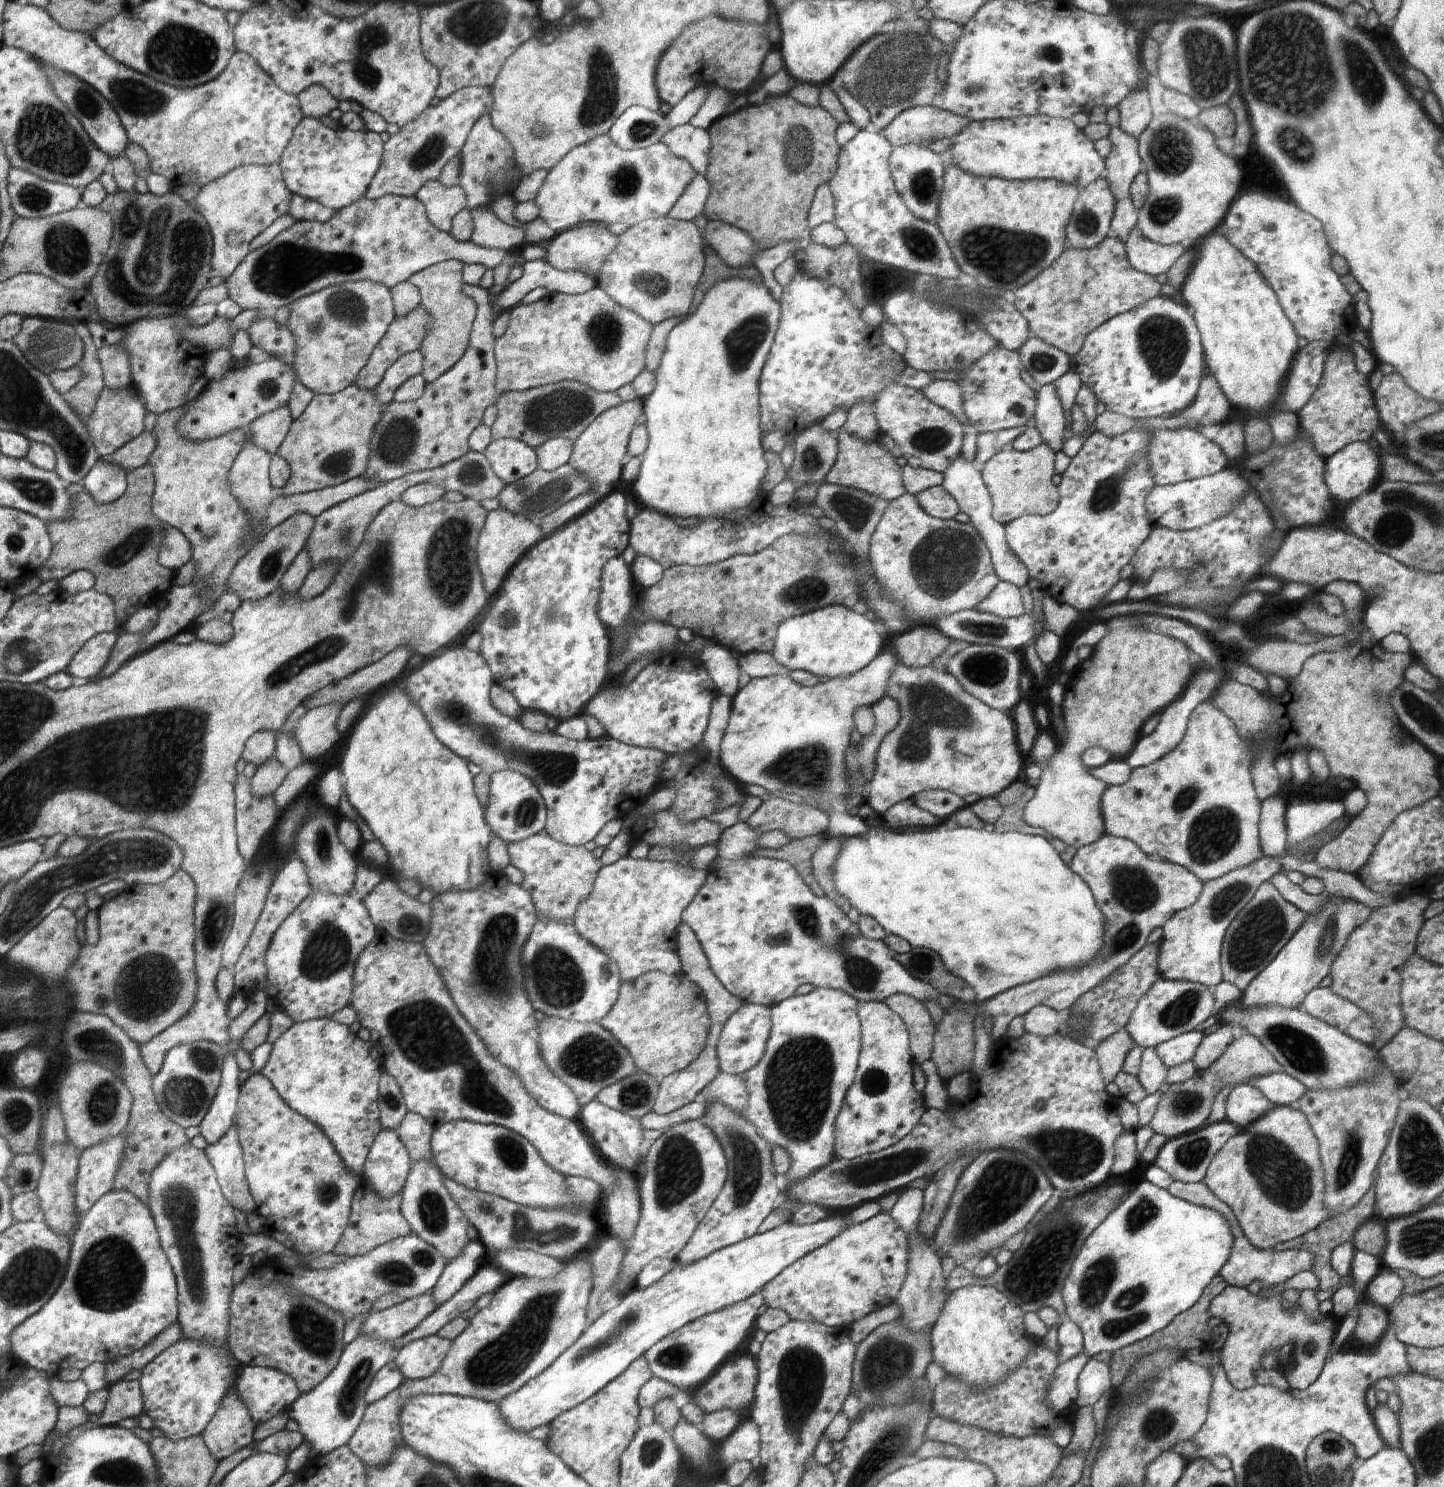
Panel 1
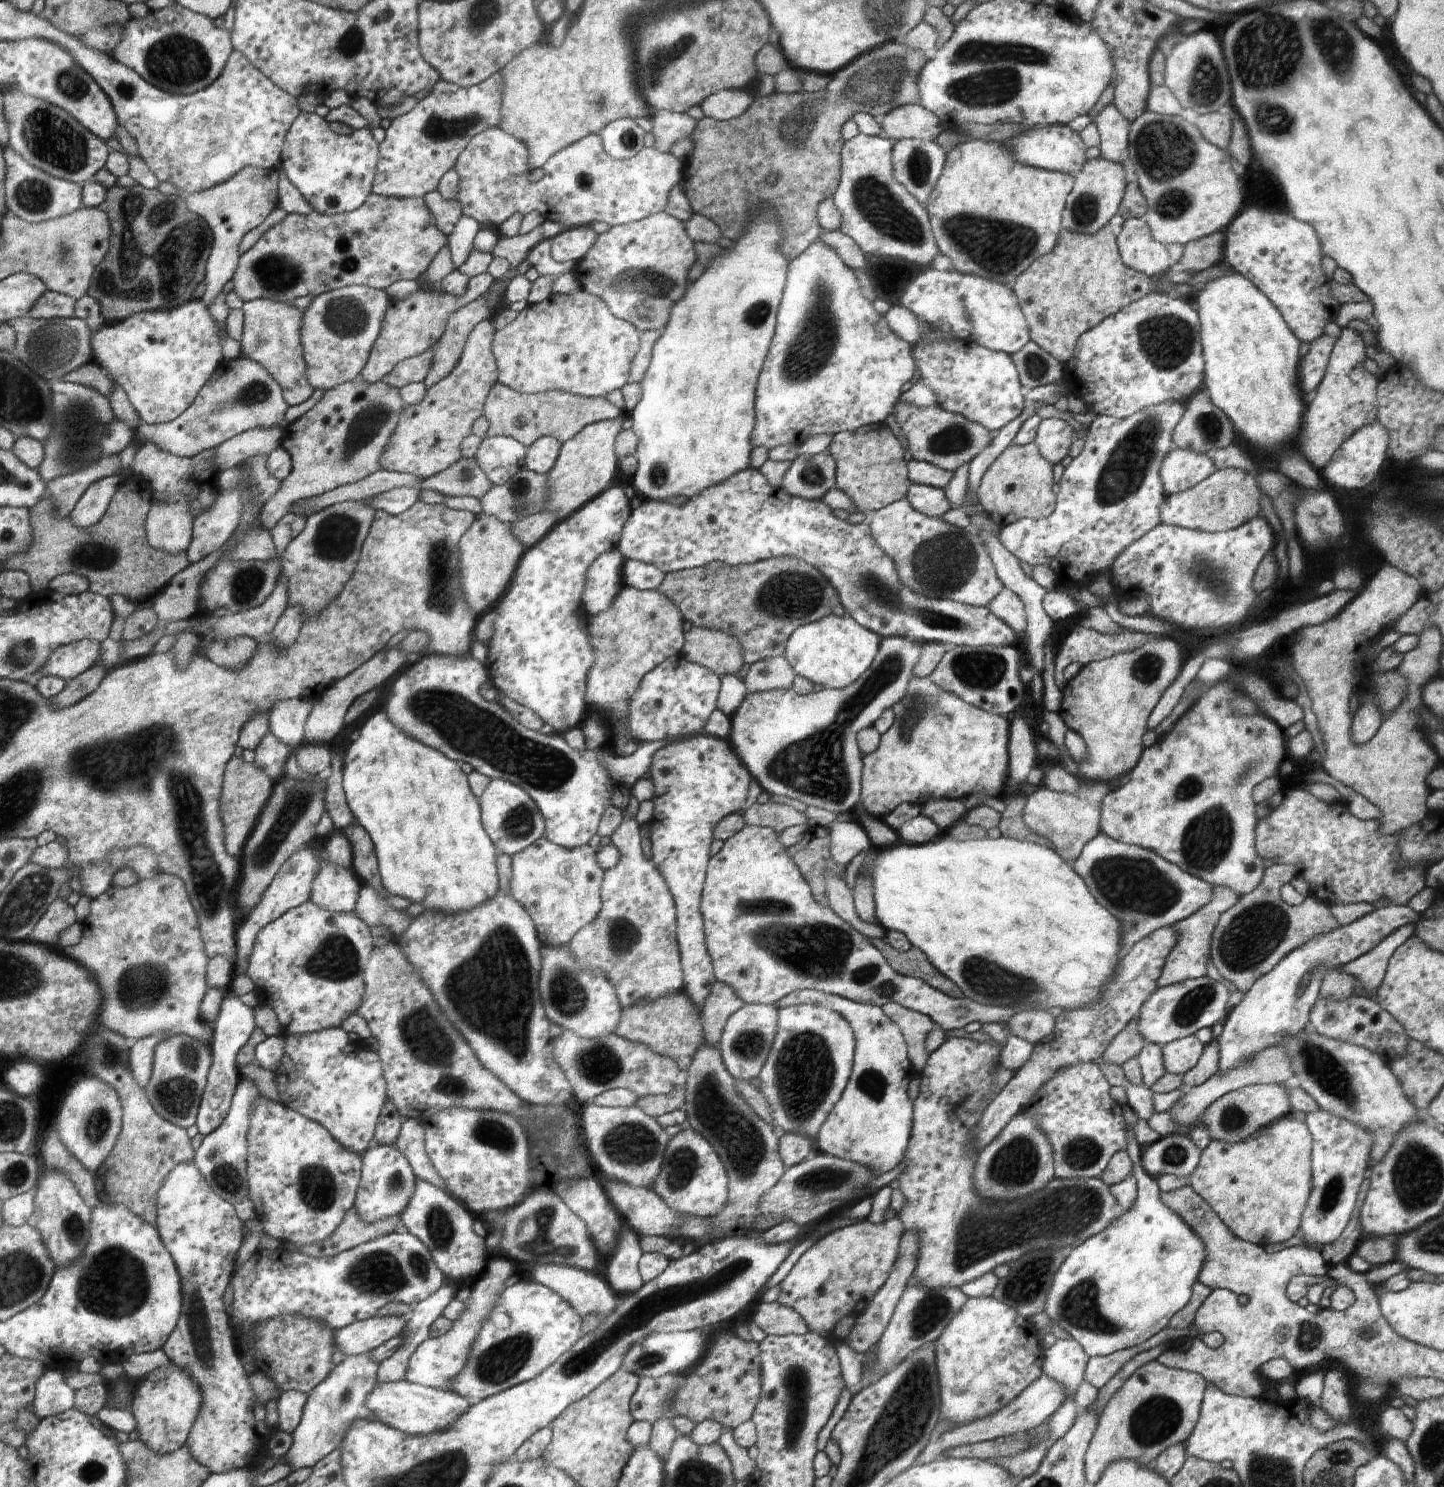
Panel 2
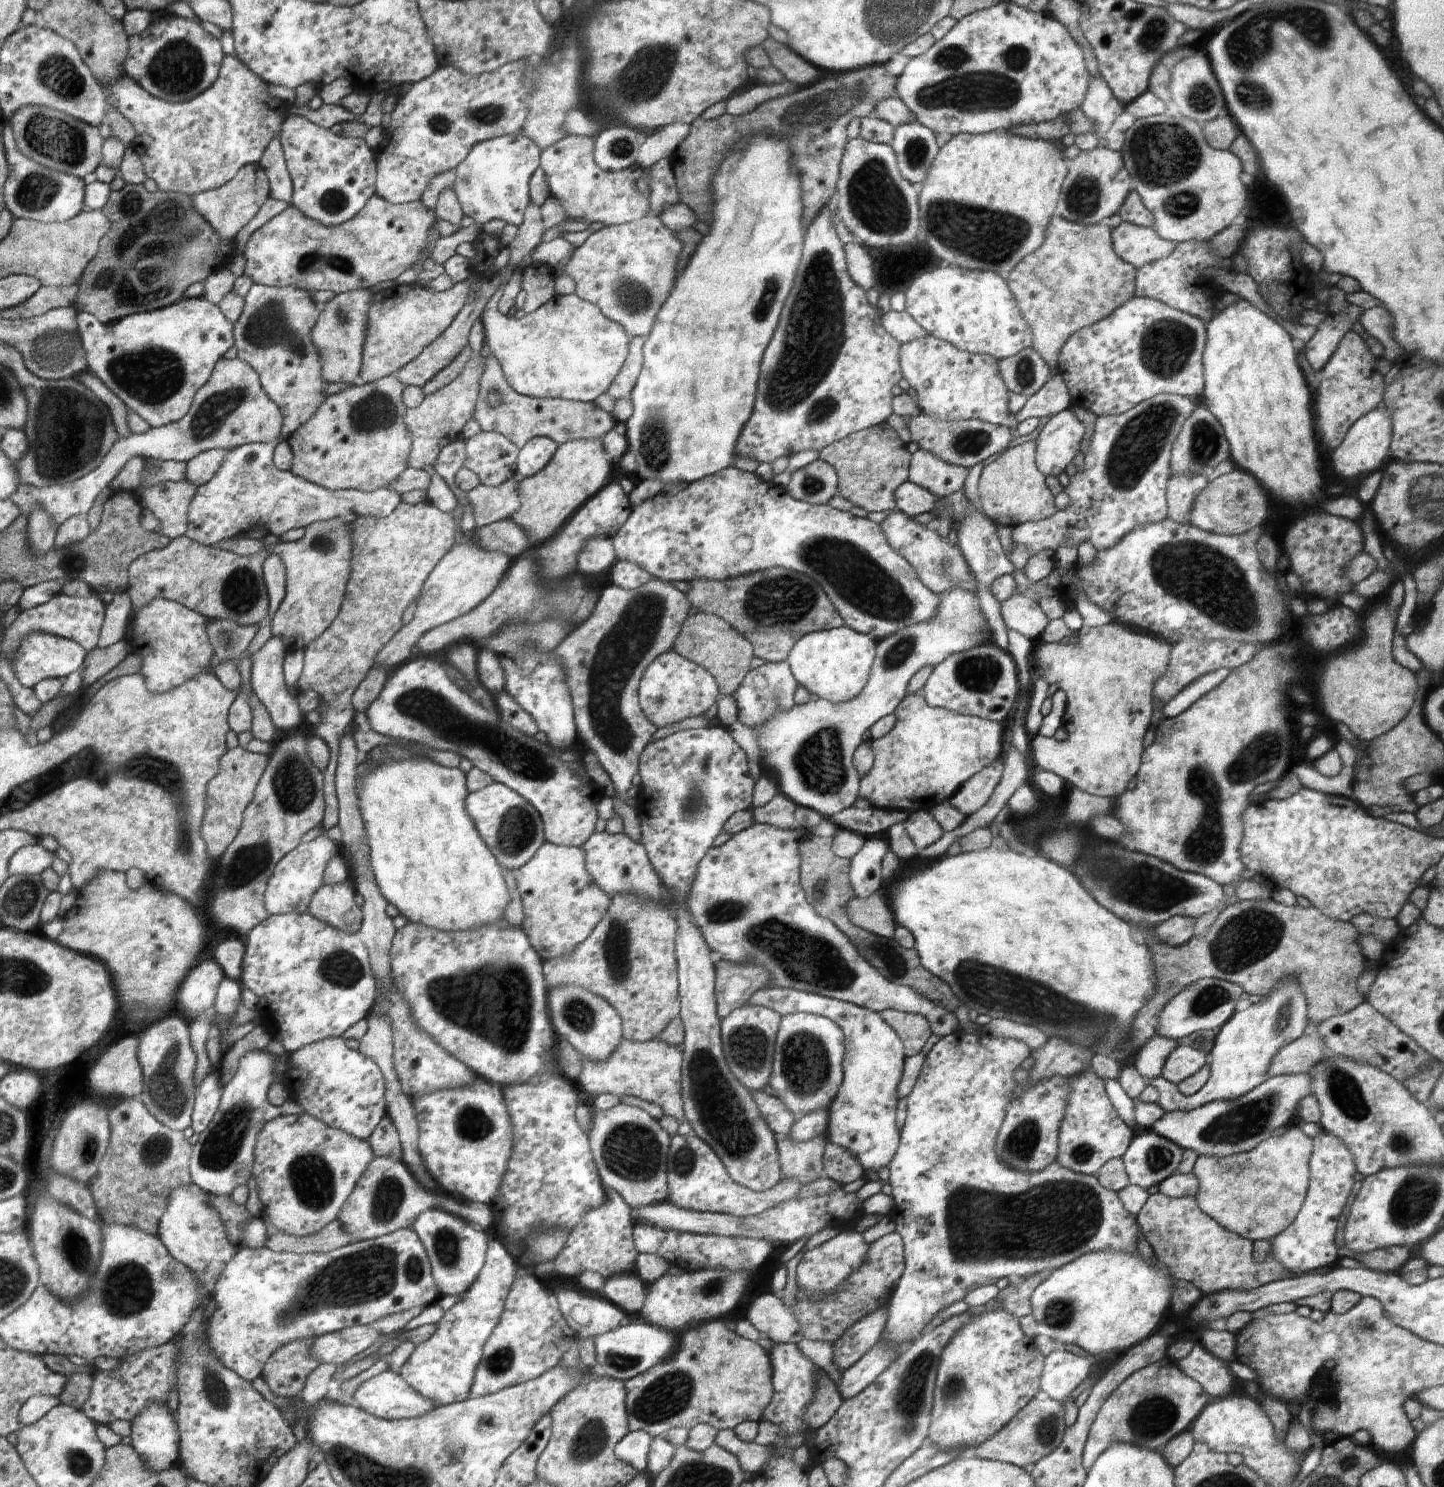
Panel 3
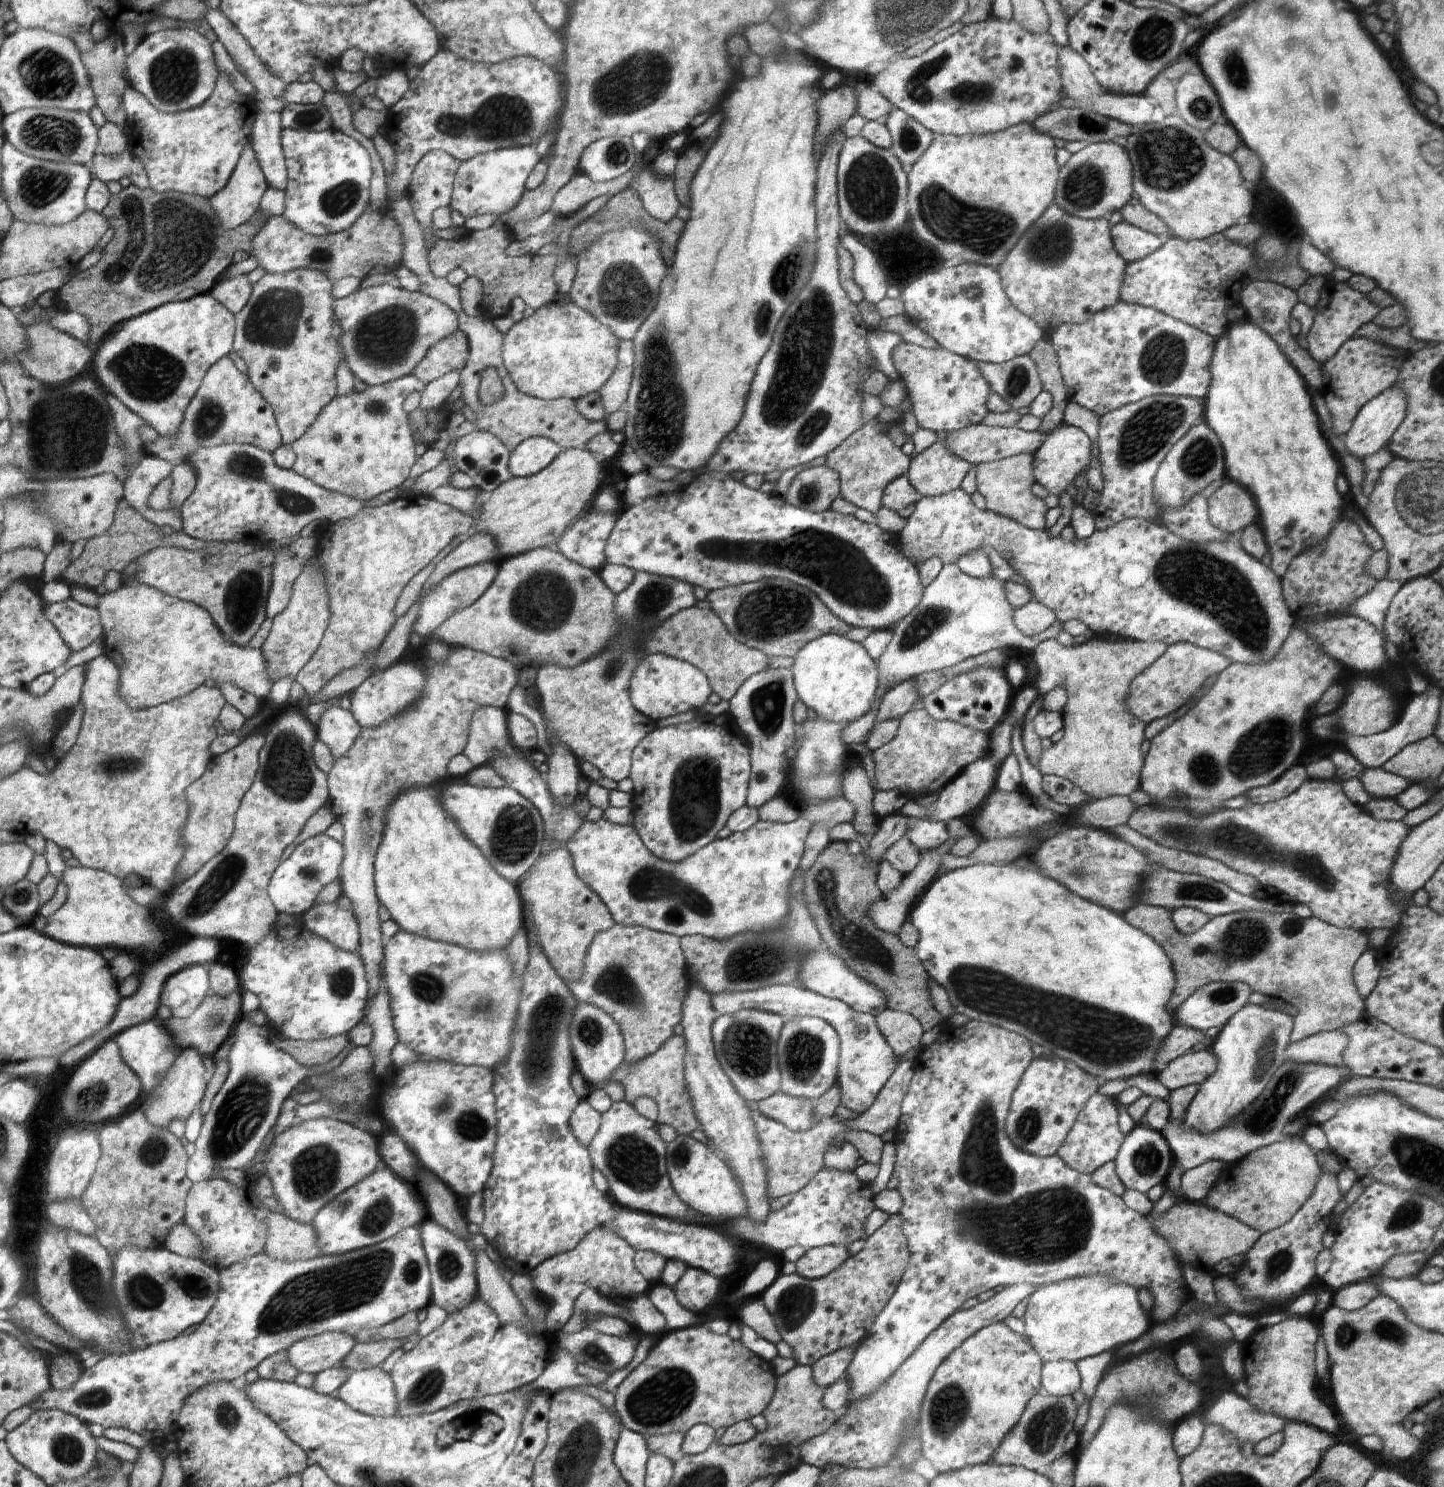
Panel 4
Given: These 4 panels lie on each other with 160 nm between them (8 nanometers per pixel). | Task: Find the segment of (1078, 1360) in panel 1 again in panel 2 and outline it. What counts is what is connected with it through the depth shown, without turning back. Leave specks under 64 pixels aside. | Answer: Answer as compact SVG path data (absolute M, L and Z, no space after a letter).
M1042 1374L1020 1396L1016 1397L1009 1405L1002 1407L998 1412L991 1414L989 1417L972 1421L971 1423L956 1426L942 1433L936 1442L926 1445L920 1456L916 1458L917 1462L920 1465L925 1465L946 1456L945 1452L947 1450L956 1447L1028 1432L1036 1428L1039 1424L1046 1423L1050 1416L1054 1414L1054 1411L1058 1410L1062 1402L1064 1402L1064 1395L1061 1385Z

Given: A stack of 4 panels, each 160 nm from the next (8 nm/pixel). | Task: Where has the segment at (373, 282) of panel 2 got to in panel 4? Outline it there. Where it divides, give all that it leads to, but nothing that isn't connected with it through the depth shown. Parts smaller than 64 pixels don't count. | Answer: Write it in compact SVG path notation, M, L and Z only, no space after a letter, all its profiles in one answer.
M386 209L366 210L349 229L321 237L306 234L284 215L270 216L251 240L250 256L258 259L267 273L285 273L305 268L325 272L331 279L355 276L361 280L374 274L393 272L401 264L401 232Z

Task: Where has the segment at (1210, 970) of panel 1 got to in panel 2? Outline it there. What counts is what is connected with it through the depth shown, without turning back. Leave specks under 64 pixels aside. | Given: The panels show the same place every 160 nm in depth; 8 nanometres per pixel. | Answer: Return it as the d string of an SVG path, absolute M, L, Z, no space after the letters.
M1213 887L1213 897L1210 902L1193 912L1189 917L1178 921L1173 927L1179 932L1179 941L1166 957L1161 975L1158 977L1158 987L1180 984L1188 979L1197 979L1206 975L1206 960L1209 956L1209 944L1218 917L1233 907L1240 895L1230 887Z

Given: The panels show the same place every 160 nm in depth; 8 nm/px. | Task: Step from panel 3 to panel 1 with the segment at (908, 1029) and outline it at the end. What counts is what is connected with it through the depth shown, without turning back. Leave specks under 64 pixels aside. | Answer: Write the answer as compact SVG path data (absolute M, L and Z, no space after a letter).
M894 994L883 1002L900 1015L909 1027L914 1061L921 1065L930 1059L933 1055L936 1026L925 1004L906 994Z

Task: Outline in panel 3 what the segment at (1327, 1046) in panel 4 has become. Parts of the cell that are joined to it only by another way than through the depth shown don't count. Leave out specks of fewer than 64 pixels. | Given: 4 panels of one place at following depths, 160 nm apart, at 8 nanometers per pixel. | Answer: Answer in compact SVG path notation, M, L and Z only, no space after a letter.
M1315 1030L1283 1046L1272 1058L1267 1072L1269 1078L1276 1075L1310 1073L1315 1064L1326 1058L1324 1045L1323 1036Z

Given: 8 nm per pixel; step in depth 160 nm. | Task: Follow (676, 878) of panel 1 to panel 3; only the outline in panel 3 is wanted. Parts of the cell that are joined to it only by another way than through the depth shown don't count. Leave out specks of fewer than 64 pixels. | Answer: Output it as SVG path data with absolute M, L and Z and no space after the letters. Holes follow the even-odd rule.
M656 577L641 588L632 590L624 590L611 584L603 588L593 616L568 633L551 652L561 659L561 666L568 672L566 682L572 694L581 744L599 758L603 769L612 779L619 797L626 802L630 799L626 791L632 787L632 776L639 772L641 754L657 730L657 726L650 722L639 703L641 678L656 658L673 648L684 622L689 618L688 610L691 607L692 603L688 595L676 589L671 583ZM614 895L600 924L573 953L545 962L545 978L551 989L576 985L608 1000L621 1016L624 1039L639 1043L654 1041L670 1021L678 1018L677 925L662 904L650 903L641 895Z

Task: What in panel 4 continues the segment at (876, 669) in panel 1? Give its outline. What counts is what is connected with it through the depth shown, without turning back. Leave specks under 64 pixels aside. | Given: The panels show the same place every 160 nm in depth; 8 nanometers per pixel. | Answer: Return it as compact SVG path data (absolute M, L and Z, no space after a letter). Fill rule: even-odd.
M956 563L943 564L943 568L936 578L924 588L920 605L893 629L893 637L876 664L880 683L888 692L888 690L895 688L896 684L916 677L917 674L949 669L970 657L976 657L991 650L1018 651L1026 649L1032 651L1040 641L1056 638L1061 630L1062 623L1057 621L1056 624L1042 631L1039 635L1027 637L1017 629L1013 619L1014 611L1015 609L1006 594L1004 580L998 580L994 576L988 578L971 577L962 571ZM818 716L815 720L807 719L798 727L796 738L801 742L791 762L788 783L800 800L818 804L842 796L842 776L850 754L846 744L840 740L840 732L845 727Z

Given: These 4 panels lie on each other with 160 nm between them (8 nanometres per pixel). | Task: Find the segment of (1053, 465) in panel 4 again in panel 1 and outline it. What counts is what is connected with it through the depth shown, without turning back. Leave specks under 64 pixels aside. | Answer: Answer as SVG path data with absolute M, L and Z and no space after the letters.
M1046 384L1037 391L1037 413L1033 418L1034 426L1041 432L1044 444L1053 450L1062 450L1064 432L1066 432L1066 416L1061 401L1056 396L1056 386Z

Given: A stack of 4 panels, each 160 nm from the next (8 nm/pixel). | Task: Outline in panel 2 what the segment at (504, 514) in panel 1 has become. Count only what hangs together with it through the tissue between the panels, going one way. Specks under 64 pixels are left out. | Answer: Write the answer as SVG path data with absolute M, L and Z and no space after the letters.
M478 515L474 530L462 538L462 586L466 586L466 600L469 609L479 617L498 604L506 588L513 580L513 574L524 556L524 544L514 534L510 523L503 523L495 516Z

